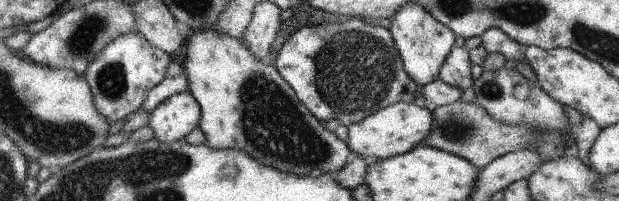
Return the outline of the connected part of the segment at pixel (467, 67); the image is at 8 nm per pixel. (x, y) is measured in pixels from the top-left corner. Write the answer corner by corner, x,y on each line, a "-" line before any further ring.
455,48
441,67
439,80
464,92
473,87
477,71
472,67
468,48

